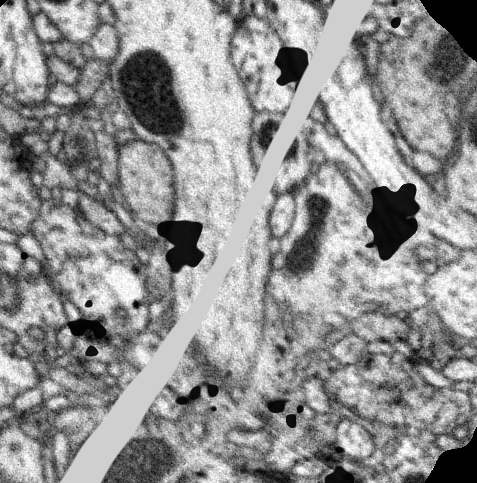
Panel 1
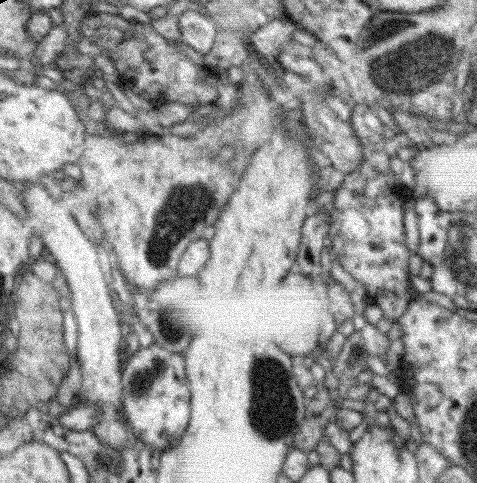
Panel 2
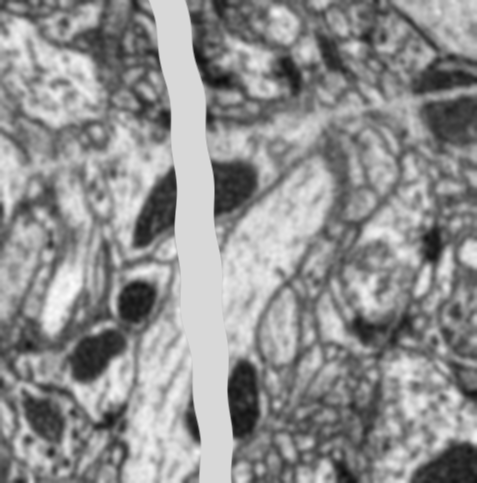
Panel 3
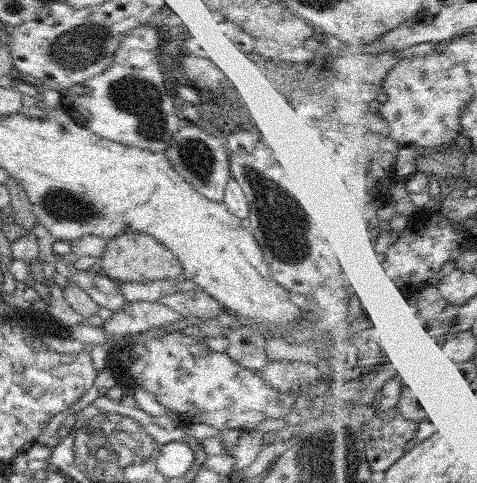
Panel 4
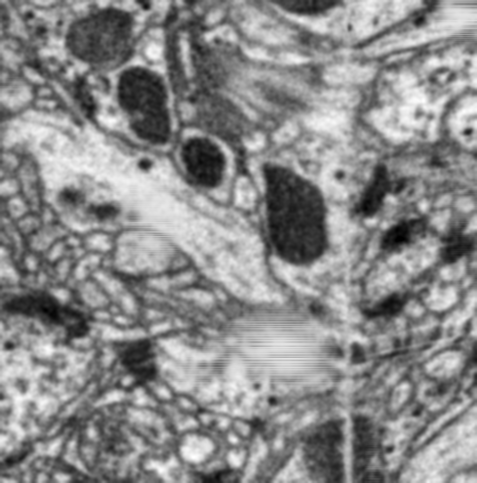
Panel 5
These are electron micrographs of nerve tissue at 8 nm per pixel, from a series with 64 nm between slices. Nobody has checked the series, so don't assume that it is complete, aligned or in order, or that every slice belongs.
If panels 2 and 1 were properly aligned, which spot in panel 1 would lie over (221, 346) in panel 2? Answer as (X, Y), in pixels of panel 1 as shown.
(216, 132)

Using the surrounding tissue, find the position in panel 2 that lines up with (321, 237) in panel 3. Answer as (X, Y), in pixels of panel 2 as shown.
(304, 220)

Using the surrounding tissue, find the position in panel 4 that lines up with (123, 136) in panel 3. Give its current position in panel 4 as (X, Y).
(375, 148)

